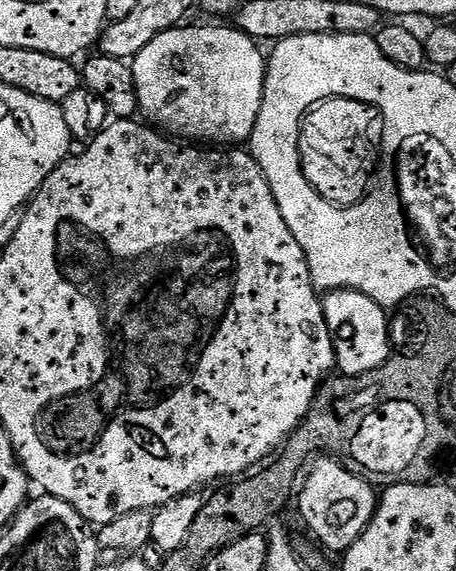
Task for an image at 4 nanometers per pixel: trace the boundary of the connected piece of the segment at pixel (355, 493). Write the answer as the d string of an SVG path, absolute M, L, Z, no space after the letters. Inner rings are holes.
M316 458L313 466L306 472L297 491L297 503L299 499L299 515L303 518L304 525L321 543L319 545L326 552L333 551L339 555L352 547L371 523L375 515L377 497L375 493L372 494L372 491L375 491L374 486L354 475L351 468L338 458L323 458Z

